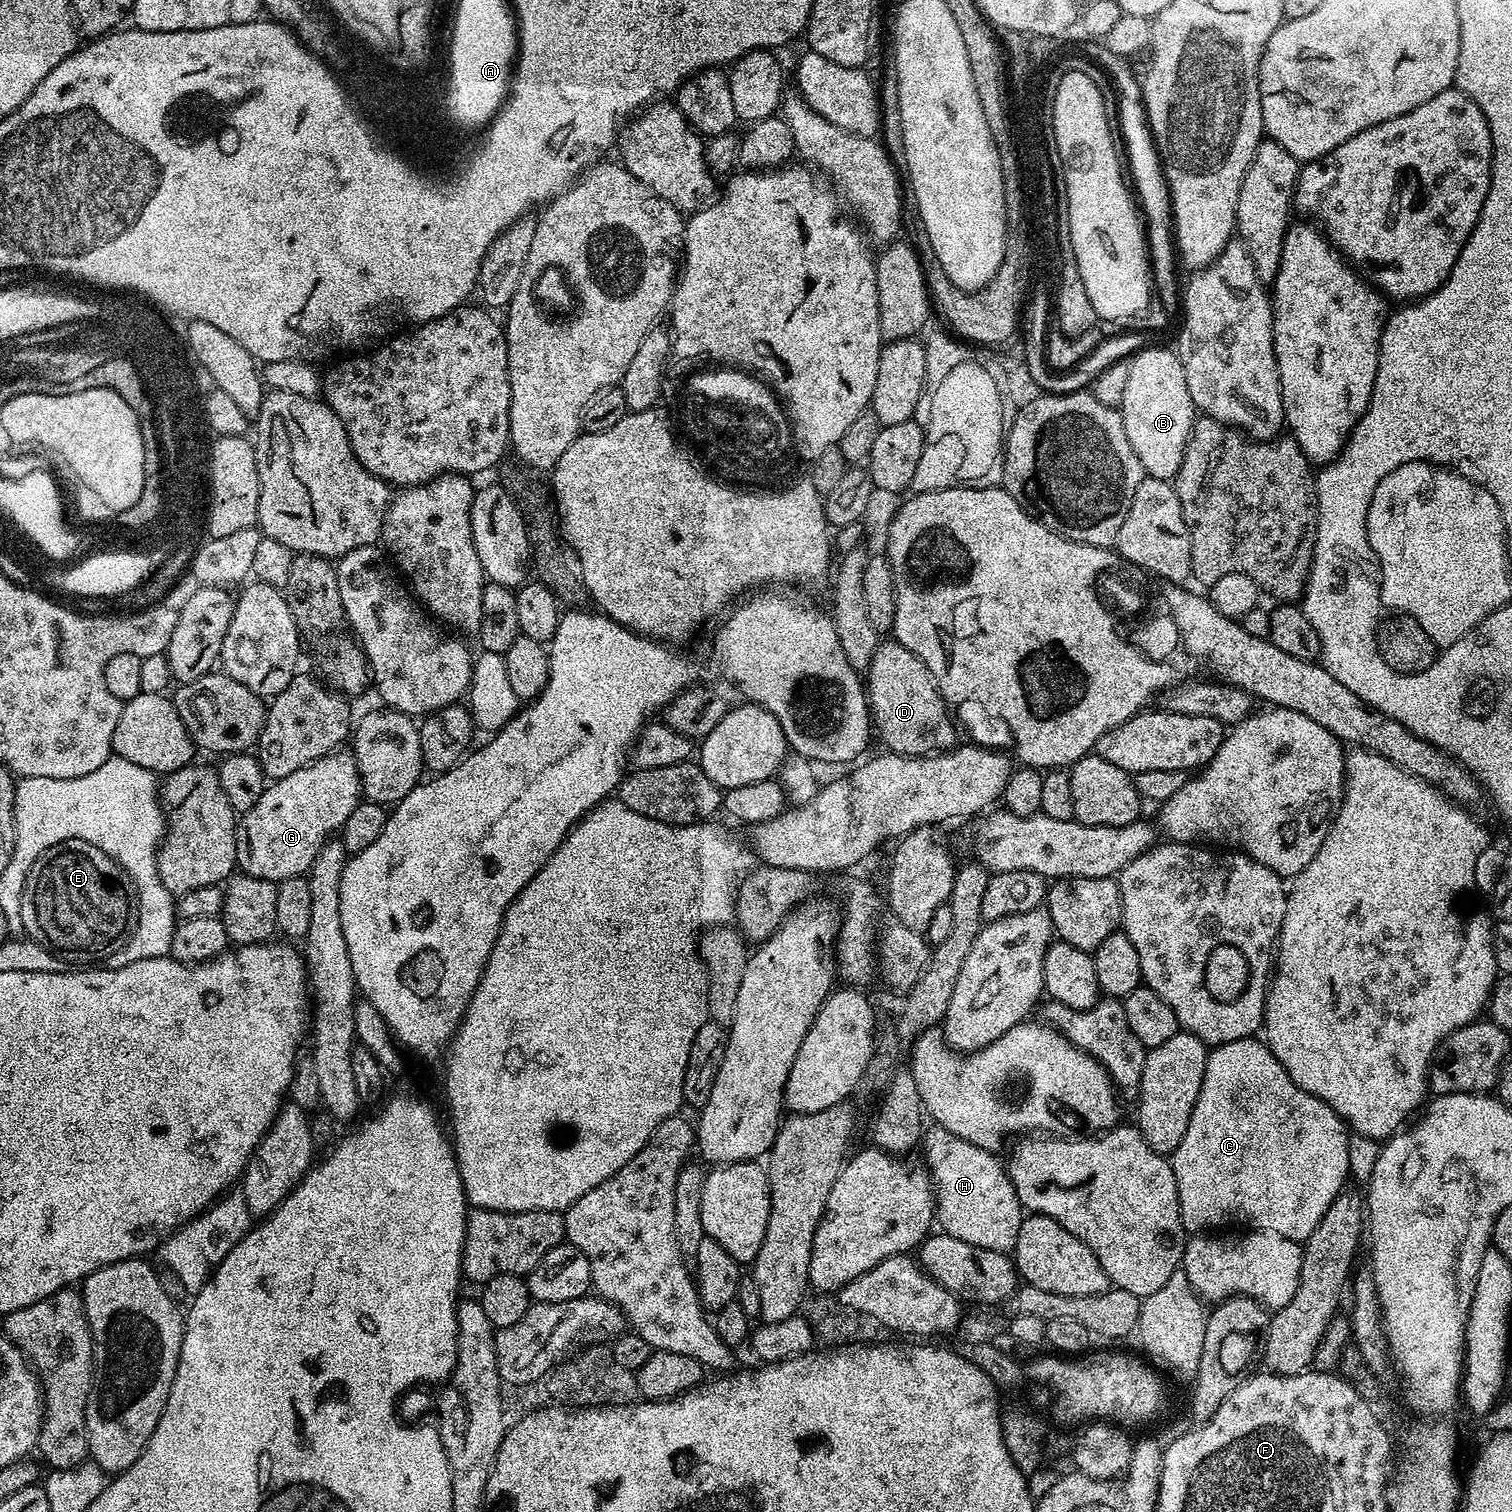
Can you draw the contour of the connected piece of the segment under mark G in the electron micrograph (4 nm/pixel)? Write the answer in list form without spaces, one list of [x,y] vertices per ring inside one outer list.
[[[348,750],[332,752],[302,770],[294,770],[294,774],[286,778],[271,781],[256,805],[243,813],[236,833],[239,871],[273,882],[304,876],[322,846],[333,834],[339,833],[346,818],[350,818],[361,803],[358,762]]]

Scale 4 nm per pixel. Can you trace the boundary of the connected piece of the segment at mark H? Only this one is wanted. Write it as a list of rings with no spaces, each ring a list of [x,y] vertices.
[[[939,1126],[925,1131],[922,1149],[927,1171],[934,1189],[934,1216],[942,1227],[943,1235],[962,1238],[970,1246],[1011,1253],[1018,1242],[1018,1230],[1026,1215],[1014,1190],[1005,1165],[996,1161],[991,1152],[982,1150],[958,1134]]]

